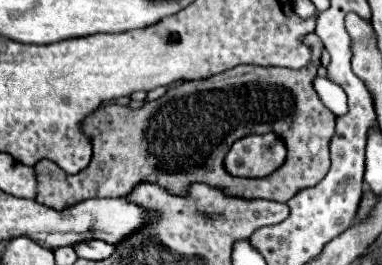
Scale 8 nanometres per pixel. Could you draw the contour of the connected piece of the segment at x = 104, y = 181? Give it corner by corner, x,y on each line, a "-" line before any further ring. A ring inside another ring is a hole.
308,34
306,44
310,44
312,60
308,66
300,70
290,68
262,68
262,66
236,66
228,72
204,78
200,82
182,82
174,88
170,88
162,98
154,102
146,102
138,110
128,110
126,106
106,104
98,108
94,114
88,116
88,136
94,144
94,154
90,164
78,172
78,174
66,174
58,164
52,160
40,160
34,166
36,180
38,180
38,194
36,202
50,206
54,210
64,210
68,206
74,206
88,198
122,198
128,196
130,190
138,182
154,182
168,190
170,194
188,194
190,184
194,182
206,182
208,186
214,186
222,190
224,194
254,200
274,200
274,202
288,202
294,194
298,194
304,188
316,186
330,168
330,156
328,156
328,144
334,136
336,116
322,104
314,90
314,80
318,76
320,60
324,44
316,34
-
274,132
282,138
282,142
288,148
286,162
278,168
278,172
248,180
248,178
234,178
224,170
224,156
230,150
230,146
244,136
250,134
264,134

